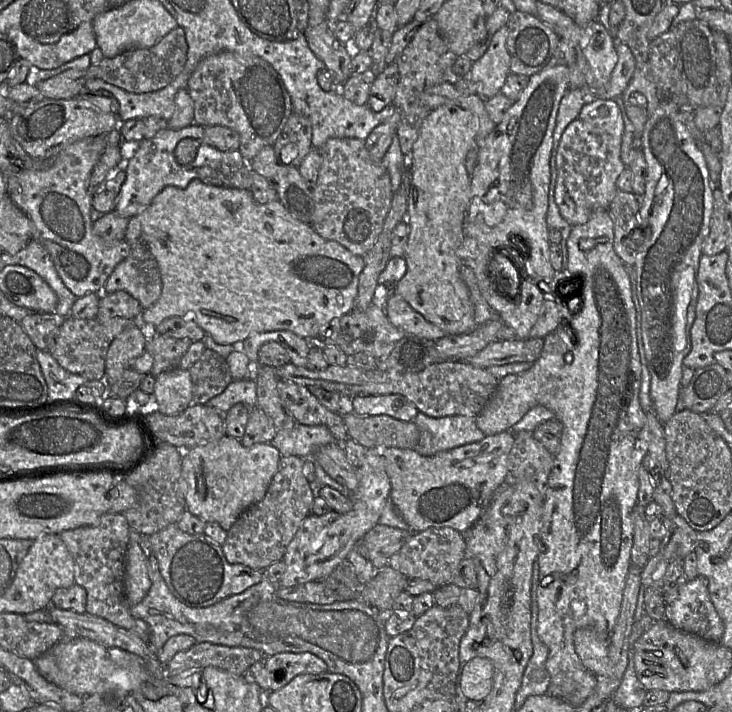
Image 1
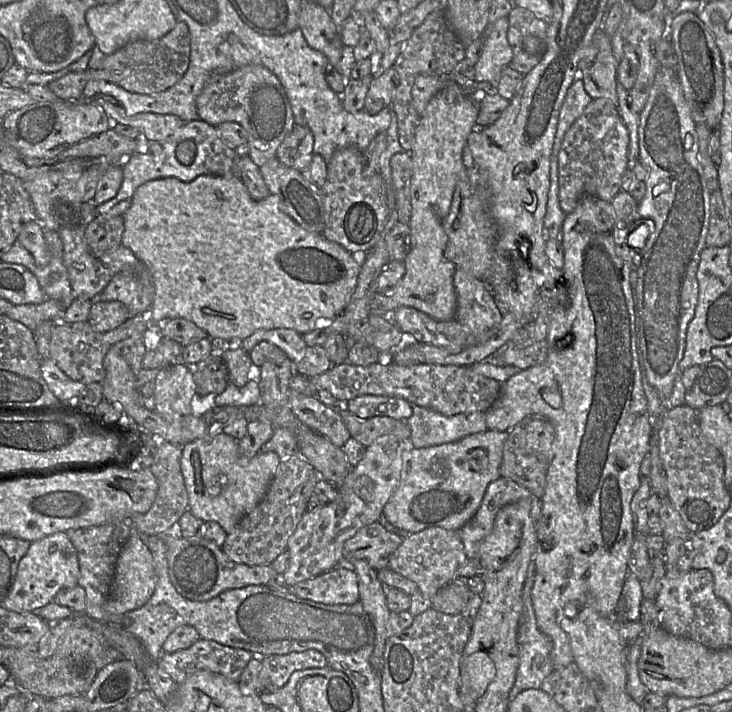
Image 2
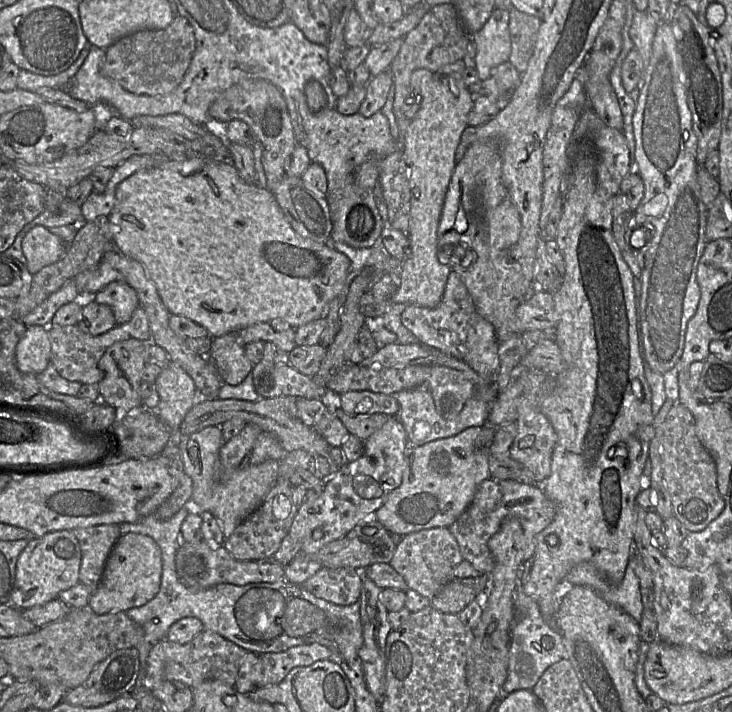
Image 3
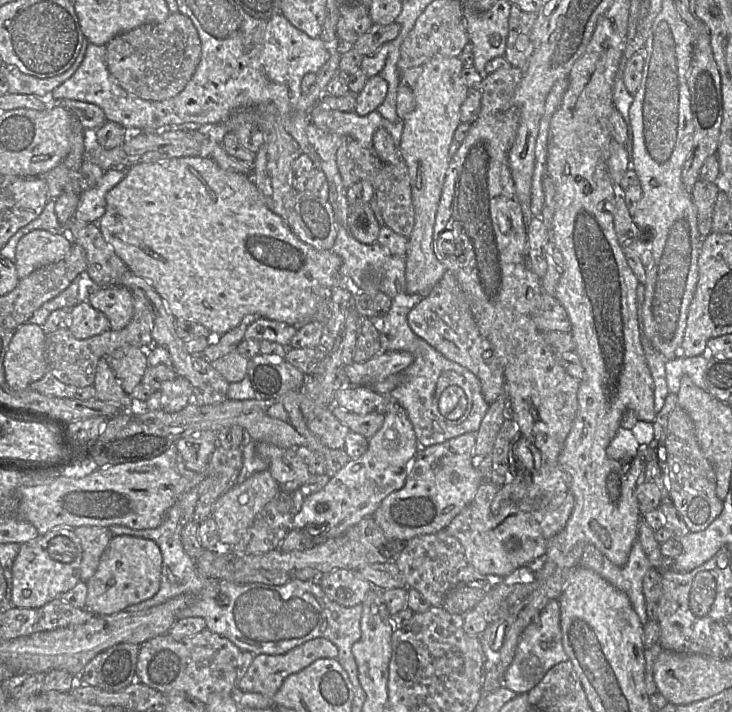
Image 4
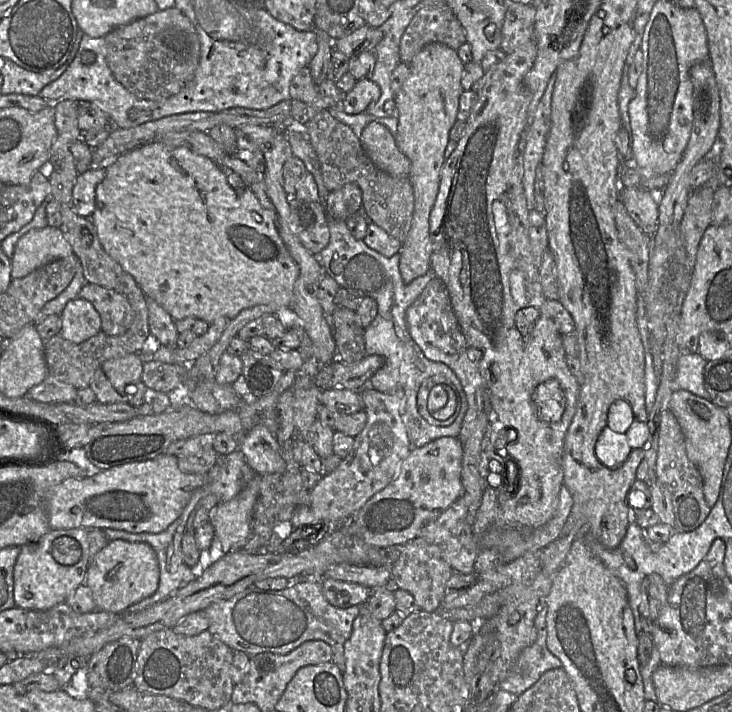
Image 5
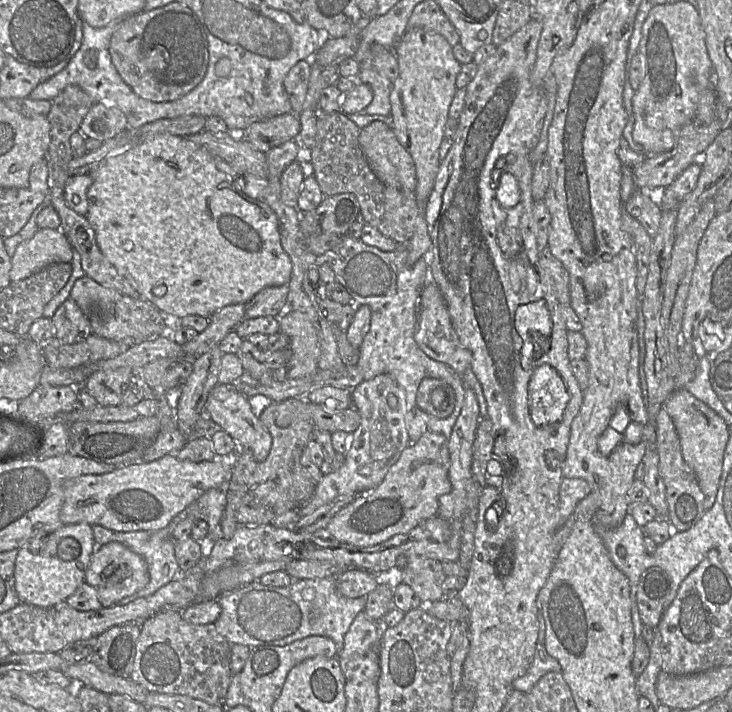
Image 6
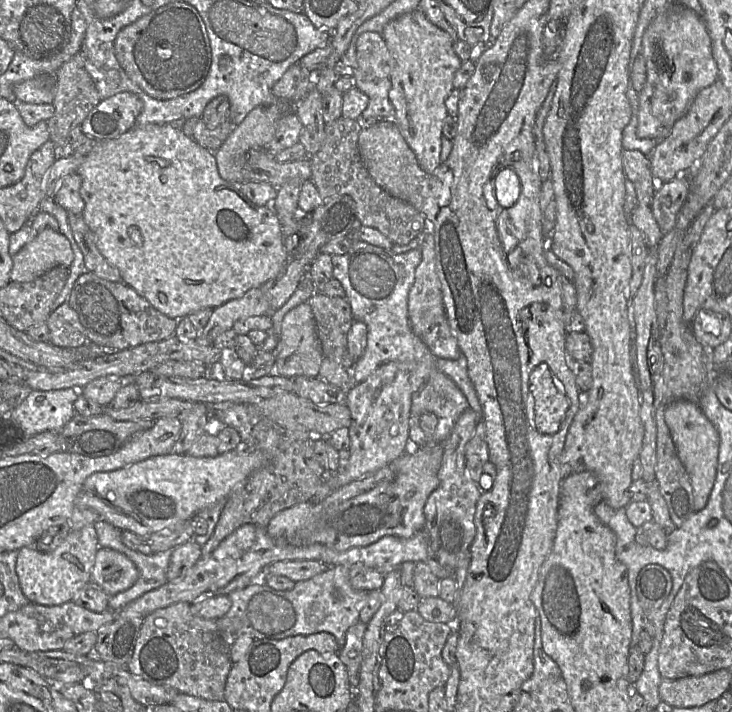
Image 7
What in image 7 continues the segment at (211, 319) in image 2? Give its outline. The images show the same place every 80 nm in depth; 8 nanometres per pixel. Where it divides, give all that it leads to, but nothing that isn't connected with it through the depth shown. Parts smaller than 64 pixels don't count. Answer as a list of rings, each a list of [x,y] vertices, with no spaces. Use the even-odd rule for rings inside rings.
[[[178,124],[134,126],[116,138],[97,141],[84,156],[76,173],[82,179],[79,192],[85,203],[81,215],[94,235],[97,249],[119,271],[122,282],[170,319],[180,320],[197,311],[215,309],[228,301],[241,298],[248,290],[259,288],[275,278],[285,265],[288,253],[283,246],[281,227],[273,208],[254,204],[238,187],[224,180],[218,173],[213,153],[186,136]]]

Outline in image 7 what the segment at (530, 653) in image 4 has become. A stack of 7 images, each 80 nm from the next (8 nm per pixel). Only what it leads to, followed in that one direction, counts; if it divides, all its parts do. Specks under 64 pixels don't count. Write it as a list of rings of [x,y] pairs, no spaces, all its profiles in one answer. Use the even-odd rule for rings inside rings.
[[[539,614],[535,620],[533,658],[534,671],[531,677],[521,686],[522,692],[525,693],[533,692],[542,682],[548,679],[555,679],[562,676],[562,672],[557,663],[544,652],[542,645],[541,619]]]

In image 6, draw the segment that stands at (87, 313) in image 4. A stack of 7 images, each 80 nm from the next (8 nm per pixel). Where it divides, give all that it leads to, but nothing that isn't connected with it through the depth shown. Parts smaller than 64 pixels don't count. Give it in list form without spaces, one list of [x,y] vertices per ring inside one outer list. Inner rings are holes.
[[[71,298],[67,299],[51,318],[54,337],[63,344],[77,344],[91,334],[91,326],[82,310]]]

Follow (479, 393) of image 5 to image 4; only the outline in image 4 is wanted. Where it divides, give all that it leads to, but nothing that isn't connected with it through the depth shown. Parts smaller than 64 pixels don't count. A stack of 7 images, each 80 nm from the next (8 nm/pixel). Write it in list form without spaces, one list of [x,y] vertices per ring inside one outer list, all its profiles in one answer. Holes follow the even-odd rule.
[[[446,271],[440,281],[407,313],[411,331],[427,344],[472,372],[480,382],[481,392],[490,405],[504,391],[501,363],[493,356],[490,342],[484,338],[471,313],[468,300],[454,275]]]

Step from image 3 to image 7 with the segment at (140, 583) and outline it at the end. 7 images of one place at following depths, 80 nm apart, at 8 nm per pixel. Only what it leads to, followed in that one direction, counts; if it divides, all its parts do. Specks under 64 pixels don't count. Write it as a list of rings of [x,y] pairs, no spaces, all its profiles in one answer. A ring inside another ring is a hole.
[[[98,548],[91,581],[98,584],[109,597],[129,589],[138,577],[136,565],[126,555],[111,548]]]

